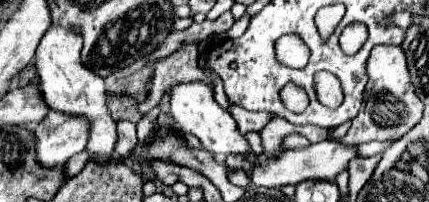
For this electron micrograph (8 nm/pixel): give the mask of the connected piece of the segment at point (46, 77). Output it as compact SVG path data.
M49 26L45 36L41 38L33 64L39 74L39 84L45 96L45 102L51 110L67 112L67 114L83 114L91 122L91 134L87 142L87 152L91 154L91 160L103 162L111 158L111 152L117 142L115 132L115 120L111 118L107 106L105 106L105 82L91 70L87 70L81 62L81 28L79 26Z

